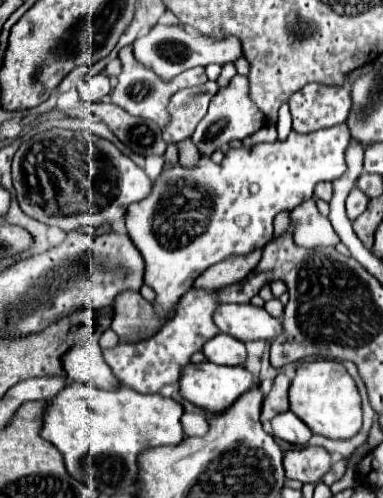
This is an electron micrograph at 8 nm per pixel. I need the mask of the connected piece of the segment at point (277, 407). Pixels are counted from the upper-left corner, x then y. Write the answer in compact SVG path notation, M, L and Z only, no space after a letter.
M283 372L277 374L271 392L269 392L269 394L265 396L265 400L263 400L261 422L267 422L267 420L271 420L273 416L277 416L277 414L289 410L289 406L287 406L287 404L289 404L289 402L287 402L287 390L289 390L289 384L291 384L291 380L289 380Z

